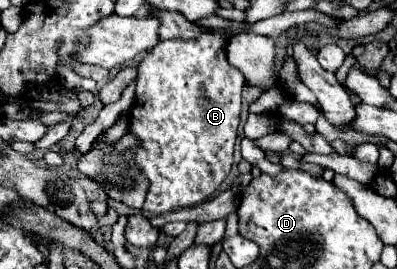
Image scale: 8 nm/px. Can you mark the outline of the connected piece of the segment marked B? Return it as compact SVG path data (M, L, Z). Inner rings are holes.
M216 29L214 33L200 35L194 41L160 41L156 49L150 49L138 65L136 101L130 109L130 133L138 139L138 145L128 151L134 155L134 163L148 179L150 187L142 211L164 215L184 207L194 207L210 199L234 163L234 143L240 123L240 95L244 89L244 77L238 69L232 69L226 61L226 39L238 31Z

